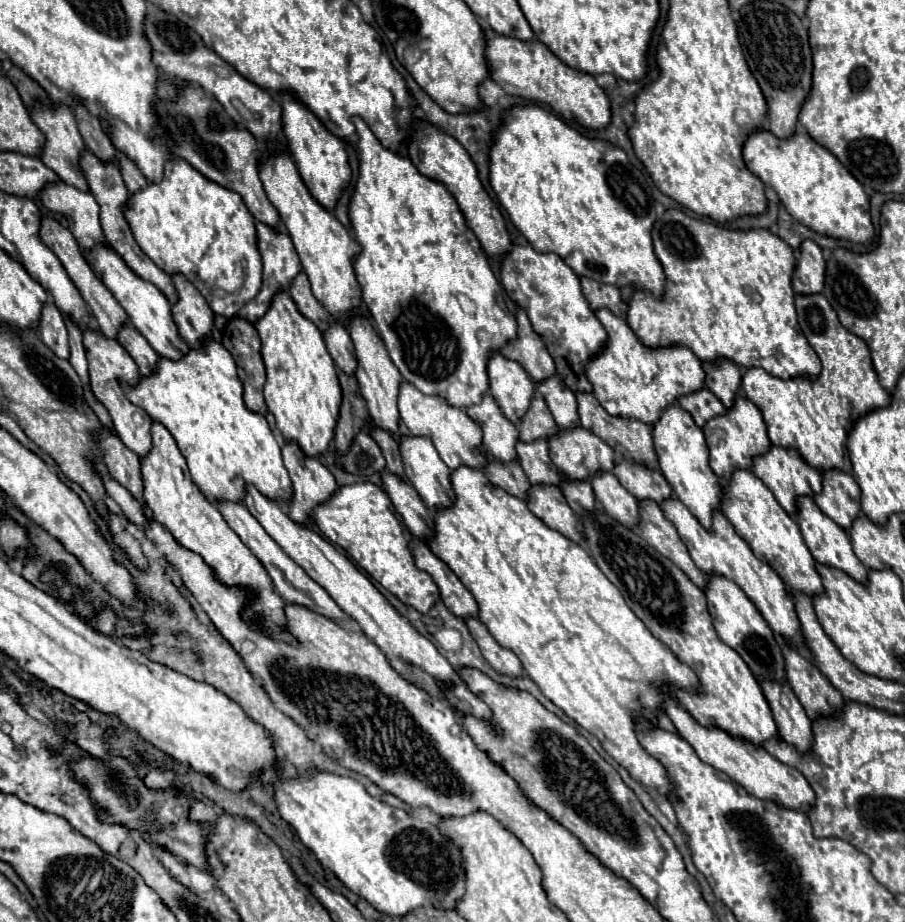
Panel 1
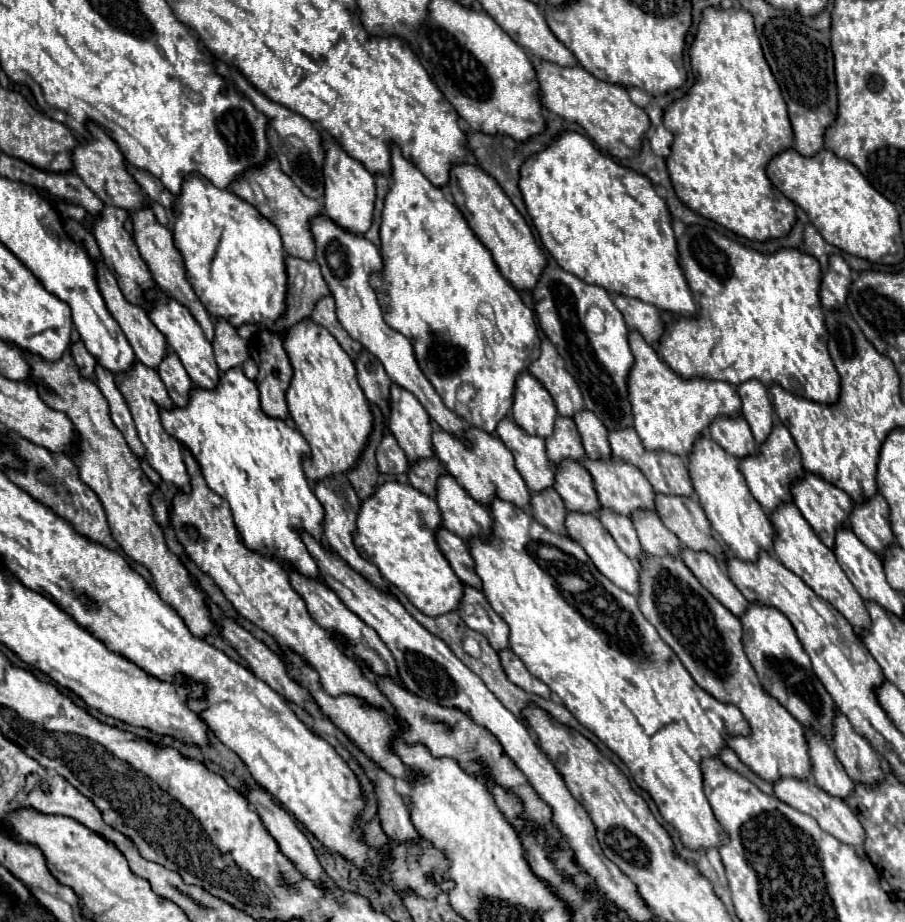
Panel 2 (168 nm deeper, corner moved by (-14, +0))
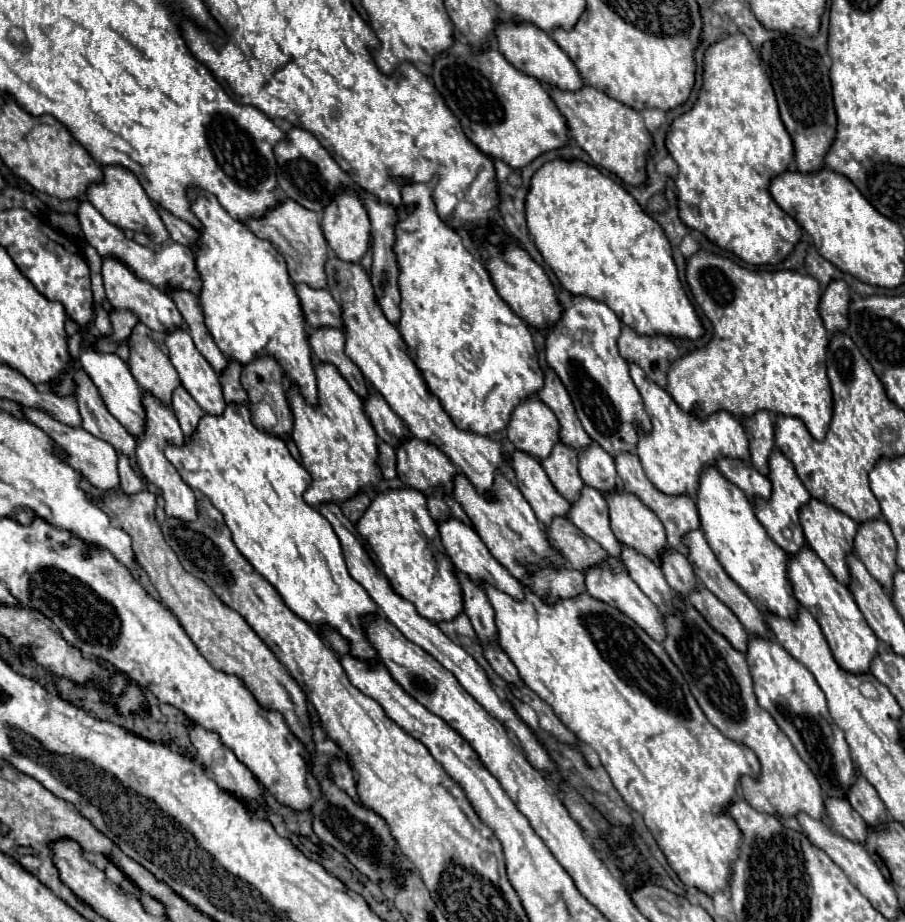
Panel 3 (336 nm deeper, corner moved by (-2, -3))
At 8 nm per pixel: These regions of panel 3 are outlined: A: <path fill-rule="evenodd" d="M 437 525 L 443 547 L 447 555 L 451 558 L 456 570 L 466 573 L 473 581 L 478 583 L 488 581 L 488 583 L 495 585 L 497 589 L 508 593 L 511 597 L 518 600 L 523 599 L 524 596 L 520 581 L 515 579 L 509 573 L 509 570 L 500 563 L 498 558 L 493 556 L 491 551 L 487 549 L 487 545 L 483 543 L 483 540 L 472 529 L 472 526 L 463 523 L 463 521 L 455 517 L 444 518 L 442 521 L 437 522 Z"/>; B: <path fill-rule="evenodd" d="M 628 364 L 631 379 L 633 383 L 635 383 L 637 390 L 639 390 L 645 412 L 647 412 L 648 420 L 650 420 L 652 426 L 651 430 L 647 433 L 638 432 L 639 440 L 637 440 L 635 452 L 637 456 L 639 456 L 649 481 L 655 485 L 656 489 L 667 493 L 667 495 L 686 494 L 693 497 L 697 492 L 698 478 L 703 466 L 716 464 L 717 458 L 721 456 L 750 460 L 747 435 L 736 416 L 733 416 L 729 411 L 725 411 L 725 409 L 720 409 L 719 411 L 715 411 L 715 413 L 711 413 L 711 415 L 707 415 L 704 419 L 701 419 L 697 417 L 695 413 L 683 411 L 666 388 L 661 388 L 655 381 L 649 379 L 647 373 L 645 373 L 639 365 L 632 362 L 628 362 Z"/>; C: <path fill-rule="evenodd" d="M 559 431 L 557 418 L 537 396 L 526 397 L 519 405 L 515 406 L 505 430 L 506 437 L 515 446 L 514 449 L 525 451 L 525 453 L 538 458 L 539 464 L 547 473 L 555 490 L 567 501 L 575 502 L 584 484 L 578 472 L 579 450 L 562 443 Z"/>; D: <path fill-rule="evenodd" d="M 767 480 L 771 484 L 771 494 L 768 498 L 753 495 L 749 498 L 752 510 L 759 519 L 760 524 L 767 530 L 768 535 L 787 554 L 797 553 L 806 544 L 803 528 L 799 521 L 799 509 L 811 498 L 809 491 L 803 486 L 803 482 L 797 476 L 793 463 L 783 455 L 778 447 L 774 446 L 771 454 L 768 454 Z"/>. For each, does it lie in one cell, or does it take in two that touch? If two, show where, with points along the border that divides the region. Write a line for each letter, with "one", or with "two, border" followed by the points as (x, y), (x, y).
A: one
B: one
C: two, border (560, 440), (553, 445), (546, 456), (539, 460)
D: one

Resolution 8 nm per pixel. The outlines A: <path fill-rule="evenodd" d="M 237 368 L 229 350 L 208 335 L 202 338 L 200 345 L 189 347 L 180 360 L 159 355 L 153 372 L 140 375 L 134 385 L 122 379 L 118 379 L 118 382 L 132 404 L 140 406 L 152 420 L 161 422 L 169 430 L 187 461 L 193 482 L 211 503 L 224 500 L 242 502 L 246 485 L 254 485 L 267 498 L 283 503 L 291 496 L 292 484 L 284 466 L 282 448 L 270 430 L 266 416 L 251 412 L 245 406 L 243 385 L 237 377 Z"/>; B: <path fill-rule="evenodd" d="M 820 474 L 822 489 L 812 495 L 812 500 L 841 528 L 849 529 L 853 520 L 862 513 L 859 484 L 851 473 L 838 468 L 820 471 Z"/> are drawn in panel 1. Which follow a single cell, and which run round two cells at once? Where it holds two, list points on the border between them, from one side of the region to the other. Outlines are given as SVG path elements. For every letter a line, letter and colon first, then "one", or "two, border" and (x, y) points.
A: one
B: one

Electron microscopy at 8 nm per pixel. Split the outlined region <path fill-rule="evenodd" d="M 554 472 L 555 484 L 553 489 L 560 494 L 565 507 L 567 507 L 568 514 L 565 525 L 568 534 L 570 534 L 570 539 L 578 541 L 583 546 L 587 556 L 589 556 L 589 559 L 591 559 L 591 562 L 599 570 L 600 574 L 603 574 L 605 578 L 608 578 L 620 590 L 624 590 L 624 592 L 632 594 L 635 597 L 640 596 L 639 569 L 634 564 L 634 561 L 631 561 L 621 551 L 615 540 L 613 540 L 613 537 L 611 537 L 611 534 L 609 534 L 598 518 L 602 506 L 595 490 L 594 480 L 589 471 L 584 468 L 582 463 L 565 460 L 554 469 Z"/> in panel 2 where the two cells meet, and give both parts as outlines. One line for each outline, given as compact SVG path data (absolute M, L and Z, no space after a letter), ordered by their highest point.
M565 460L554 469L553 489L560 494L568 512L593 514L596 517L601 503L595 490L594 480L582 463Z
M568 512L565 525L568 534L570 534L570 539L578 541L578 543L583 546L583 549L587 552L587 556L589 556L589 559L591 559L591 562L593 562L593 565L599 570L600 574L603 574L605 578L608 578L609 581L613 582L620 590L624 590L624 592L632 594L635 597L640 596L639 569L634 564L634 561L631 561L631 559L621 551L619 546L617 546L617 543L613 540L613 537L611 537L611 534L609 534L603 524L601 524L598 517L593 514Z

